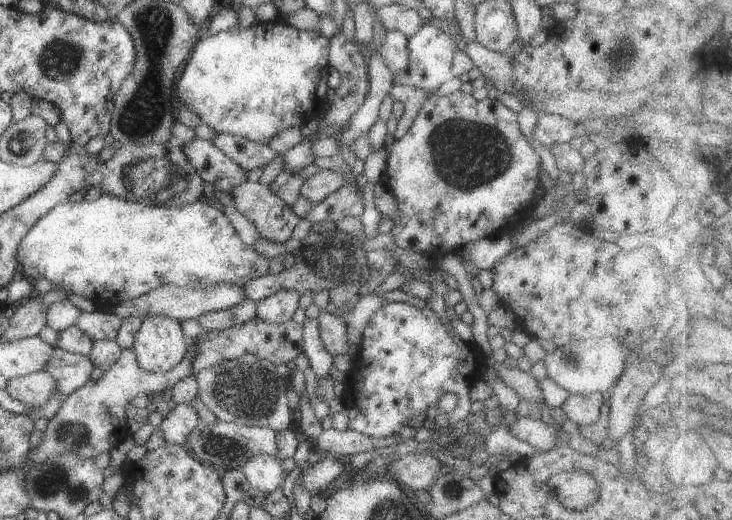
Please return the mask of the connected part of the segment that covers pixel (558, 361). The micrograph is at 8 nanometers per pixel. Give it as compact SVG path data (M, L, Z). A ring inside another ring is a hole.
M614 337L574 340L548 354L545 366L549 376L560 385L570 388L573 394L610 392L625 370L624 364L629 353L633 354Z

